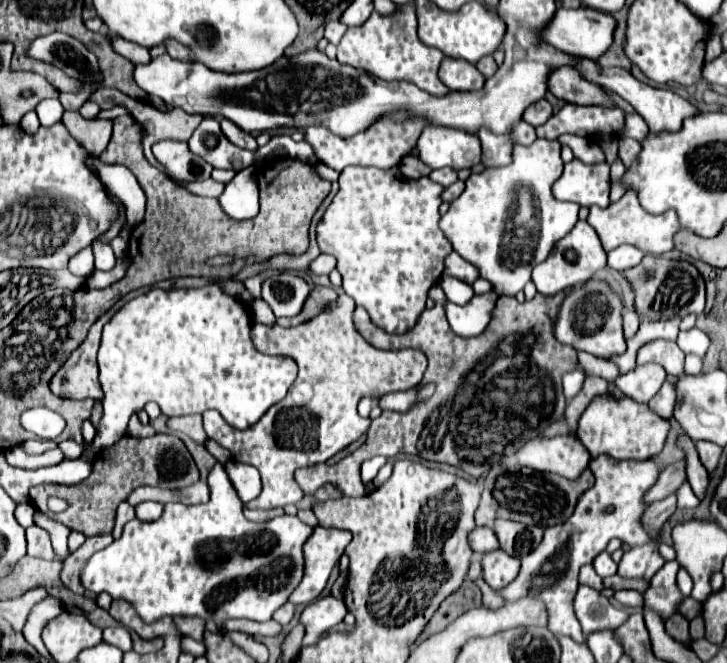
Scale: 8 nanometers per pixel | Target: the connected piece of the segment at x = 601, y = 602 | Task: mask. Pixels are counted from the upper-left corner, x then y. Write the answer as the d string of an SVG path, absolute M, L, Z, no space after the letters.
M584 585L576 593L574 609L586 635L600 629L618 629L628 619L627 614L619 612L600 591Z

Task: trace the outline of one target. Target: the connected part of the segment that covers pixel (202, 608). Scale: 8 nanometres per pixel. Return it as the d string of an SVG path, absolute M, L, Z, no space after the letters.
M216 463L208 475L208 487L210 487L210 501L204 503L204 505L182 505L182 503L168 503L164 507L164 515L156 521L140 521L140 519L132 519L126 527L124 527L124 533L120 539L116 539L112 545L108 545L106 549L94 553L86 567L82 569L82 575L80 575L80 581L84 585L86 591L94 593L94 595L100 595L102 591L108 593L112 599L122 599L122 601L128 601L136 613L142 617L144 623L156 623L160 621L162 617L200 617L204 621L212 619L220 631L224 631L224 621L228 619L252 619L252 621L270 621L272 615L284 605L288 603L288 597L292 595L292 591L300 585L302 581L302 575L304 575L304 553L302 553L302 547L304 543L308 541L308 537L312 535L312 527L308 527L306 523L302 523L298 517L290 517L290 515L282 515L282 517L274 517L272 521L268 523L254 523L254 521L248 521L244 515L242 515L242 503L240 503L240 497L236 493L236 489L232 487L224 467L220 463Z

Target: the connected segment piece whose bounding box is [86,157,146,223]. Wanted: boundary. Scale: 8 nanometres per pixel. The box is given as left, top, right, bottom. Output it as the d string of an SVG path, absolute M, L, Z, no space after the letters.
M88 157L86 165L122 201L128 221L140 223L144 219L146 195L140 189L136 177L124 165L106 165L96 157Z

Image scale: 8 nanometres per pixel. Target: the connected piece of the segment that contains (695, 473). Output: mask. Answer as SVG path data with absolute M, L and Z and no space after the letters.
M682 437L680 439L680 445L684 447L686 451L686 457L688 457L688 483L692 485L696 497L702 501L706 497L706 491L708 491L708 485L710 485L710 477L708 477L708 471L704 469L704 465L700 465L700 459L698 459L698 453L694 449L694 443L690 437Z

